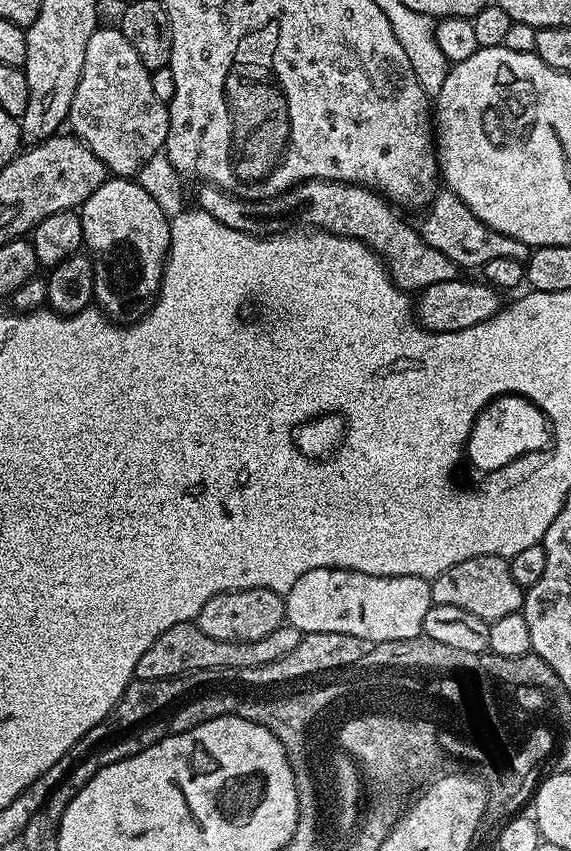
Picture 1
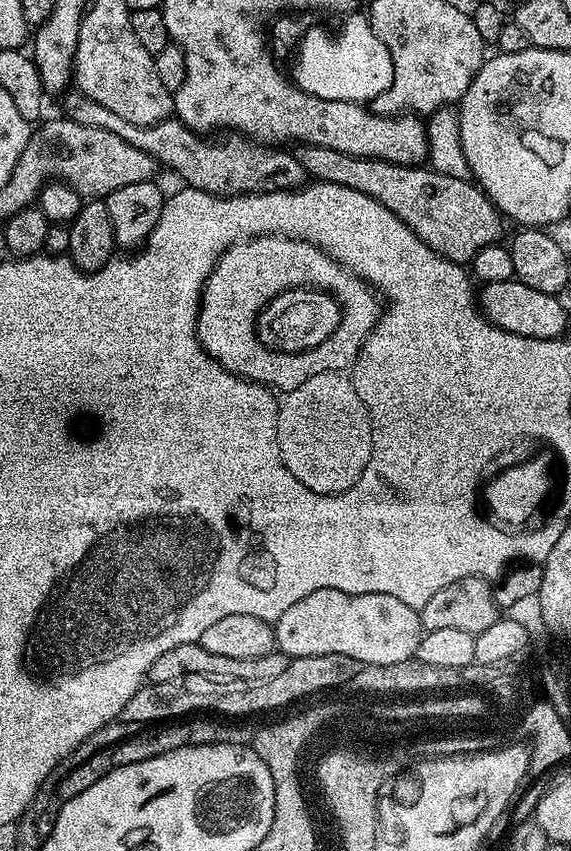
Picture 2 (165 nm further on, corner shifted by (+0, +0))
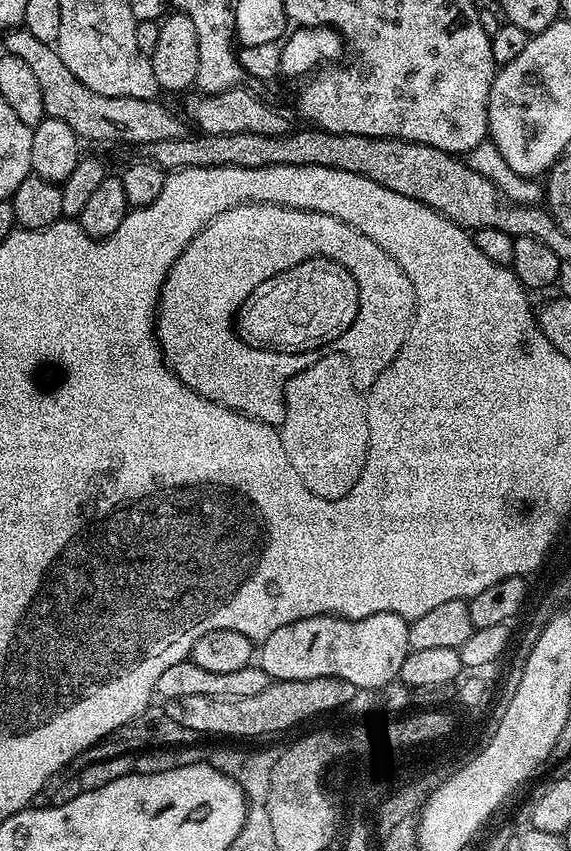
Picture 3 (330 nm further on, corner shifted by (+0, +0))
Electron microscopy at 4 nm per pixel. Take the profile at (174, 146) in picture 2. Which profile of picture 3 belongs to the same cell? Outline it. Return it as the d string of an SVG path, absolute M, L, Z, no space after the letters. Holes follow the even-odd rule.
M8 30L3 33L3 51L10 56L22 58L30 71L38 78L38 86L42 89L42 106L45 116L58 118L58 122L66 122L70 130L79 136L81 141L113 140L116 144L141 144L147 146L155 140L169 140L185 135L186 124L179 115L175 116L159 99L146 98L110 98L106 94L97 94L90 90L62 62L55 47L38 42L34 34L23 30Z

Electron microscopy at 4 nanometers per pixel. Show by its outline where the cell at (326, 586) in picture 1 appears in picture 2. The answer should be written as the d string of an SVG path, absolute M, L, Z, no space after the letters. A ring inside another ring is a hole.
M314 590L306 598L294 602L280 620L275 621L276 646L290 658L314 654L346 654L361 664L390 666L390 662L406 662L416 655L416 647L422 635L420 613L415 608L390 598L390 594L358 594L351 596L342 590Z

